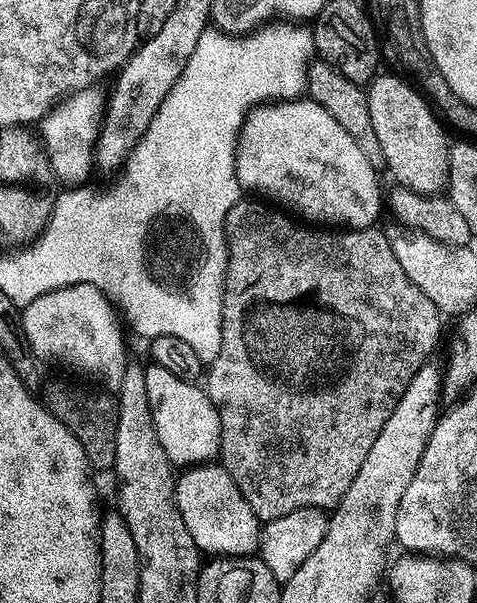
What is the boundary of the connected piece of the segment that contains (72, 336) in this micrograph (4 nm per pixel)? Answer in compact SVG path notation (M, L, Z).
M71 285L51 289L46 295L38 295L38 299L23 306L22 316L28 347L37 358L61 361L72 369L101 377L106 384L112 385L108 387L119 386L122 375L128 370L130 358L124 346L124 333L120 330L121 318L98 287Z

